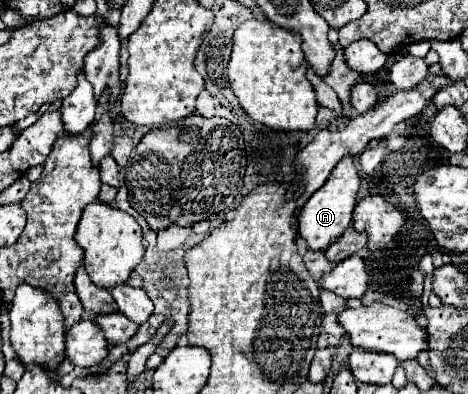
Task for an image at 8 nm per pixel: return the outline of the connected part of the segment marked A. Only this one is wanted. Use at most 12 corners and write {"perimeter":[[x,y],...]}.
{"perimeter":[[344,155],[304,203],[298,235],[326,249],[352,225],[360,175]]}

